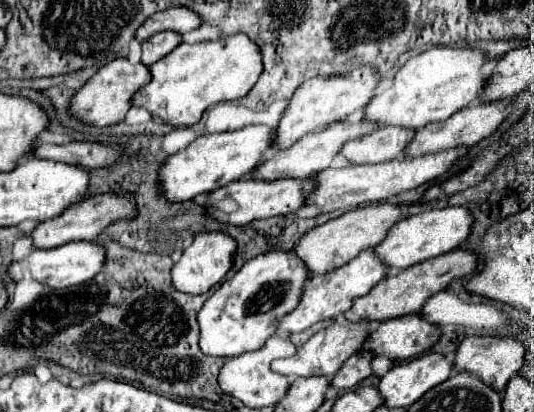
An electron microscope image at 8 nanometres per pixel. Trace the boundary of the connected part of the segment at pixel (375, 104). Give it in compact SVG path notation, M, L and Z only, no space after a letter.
M432 47L416 57L412 57L394 77L394 85L376 93L374 99L366 105L366 119L378 121L378 125L398 125L398 127L410 127L410 129L422 129L424 125L432 121L444 121L462 107L468 107L470 103L480 99L480 93L486 89L486 79L490 77L486 71L488 57L482 49L470 49L470 47Z

